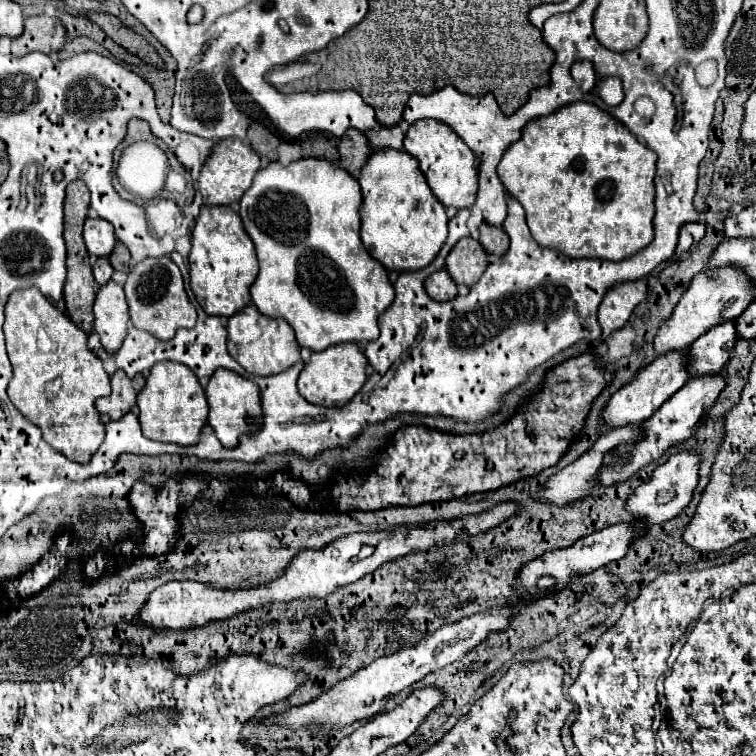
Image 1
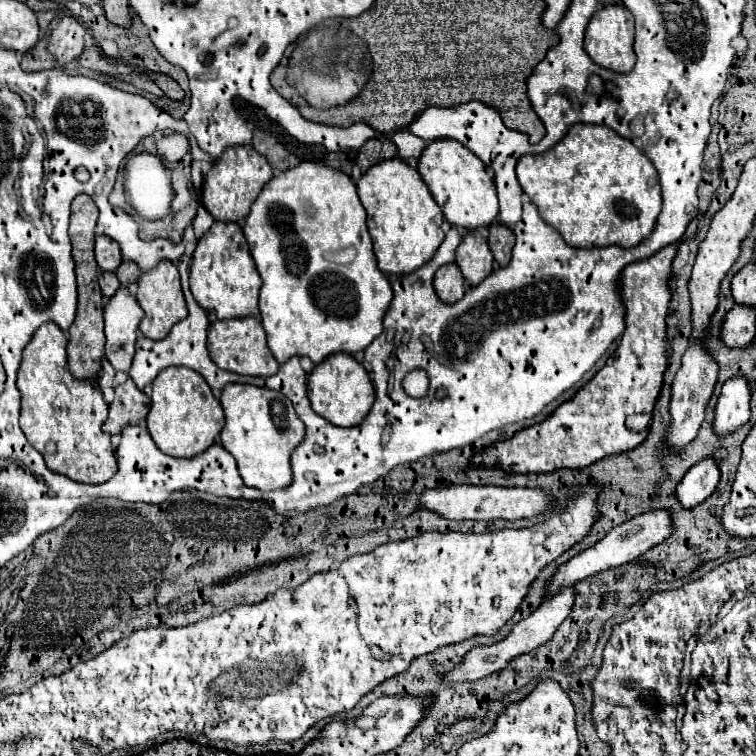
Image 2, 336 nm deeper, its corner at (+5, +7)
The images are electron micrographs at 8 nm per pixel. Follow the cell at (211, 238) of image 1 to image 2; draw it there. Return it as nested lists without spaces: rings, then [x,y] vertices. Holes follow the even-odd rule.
[[[214,221],[208,233],[198,239],[190,263],[190,291],[196,303],[214,313],[218,319],[258,317],[258,291],[260,275],[244,239],[242,227],[234,221]]]

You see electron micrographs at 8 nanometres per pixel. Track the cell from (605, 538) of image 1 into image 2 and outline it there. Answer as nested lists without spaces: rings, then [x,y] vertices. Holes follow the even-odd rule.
[[[704,459],[704,463],[696,463],[696,467],[692,467],[688,475],[684,475],[674,495],[684,509],[690,509],[700,505],[716,489],[718,481],[720,481],[720,471],[716,467],[716,461]]]

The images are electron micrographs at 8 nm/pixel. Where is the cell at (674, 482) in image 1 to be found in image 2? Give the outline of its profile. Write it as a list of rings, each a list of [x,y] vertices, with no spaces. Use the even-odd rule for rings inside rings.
[[[742,377],[728,379],[718,395],[712,429],[718,437],[726,437],[734,433],[740,425],[744,425],[748,419],[750,419],[748,383]]]

